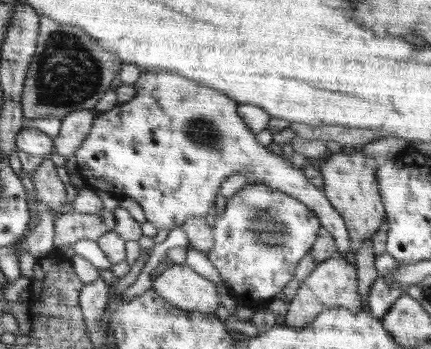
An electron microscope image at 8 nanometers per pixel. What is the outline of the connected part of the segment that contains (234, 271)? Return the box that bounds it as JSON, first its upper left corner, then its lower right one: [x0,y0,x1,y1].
[203,182,321,308]

